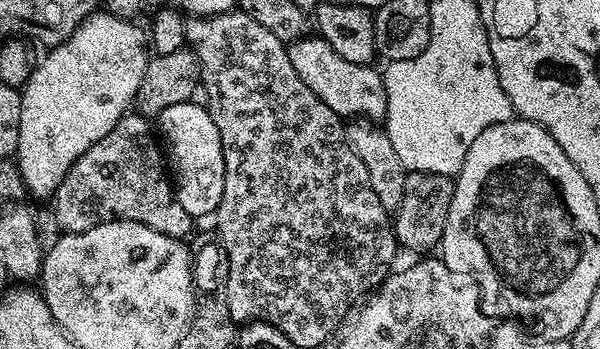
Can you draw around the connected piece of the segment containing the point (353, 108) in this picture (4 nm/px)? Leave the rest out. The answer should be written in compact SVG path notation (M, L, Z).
M320 36L298 38L288 47L288 51L291 68L295 68L299 80L303 80L303 84L307 84L307 88L311 88L311 92L315 92L315 96L319 96L319 100L323 100L323 104L331 108L331 112L335 112L343 120L368 118L370 122L380 123L384 119L387 112L387 92L382 71L376 70L376 65L364 66L351 64L351 60L343 60L343 56L339 56L339 52L335 52L335 48L331 48L331 44L327 44L327 40Z

